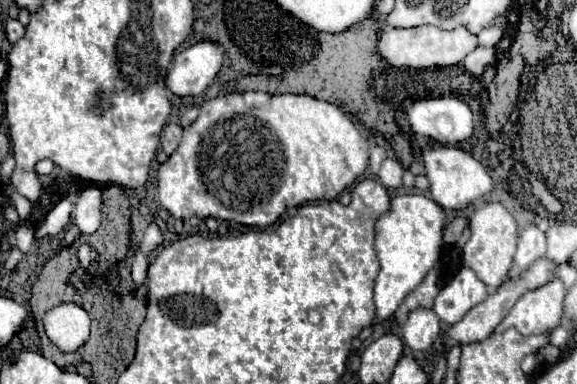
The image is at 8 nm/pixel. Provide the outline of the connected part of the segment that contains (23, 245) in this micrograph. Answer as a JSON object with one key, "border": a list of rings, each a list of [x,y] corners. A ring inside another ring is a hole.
{"border":[[[19,225],[16,229],[16,247],[24,254],[28,252],[35,239],[34,231],[34,228],[27,225]]]}

